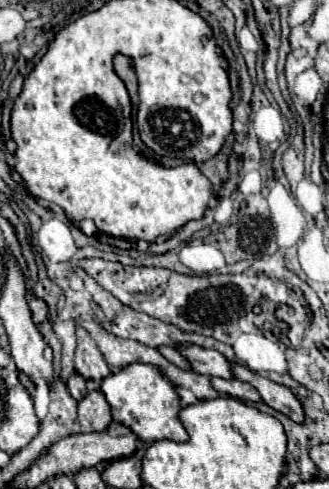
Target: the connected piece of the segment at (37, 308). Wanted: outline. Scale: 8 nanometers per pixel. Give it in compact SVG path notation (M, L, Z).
M32 297L30 299L30 311L34 315L34 323L36 325L40 325L48 317L48 305L46 305L46 301L42 301L38 297Z

